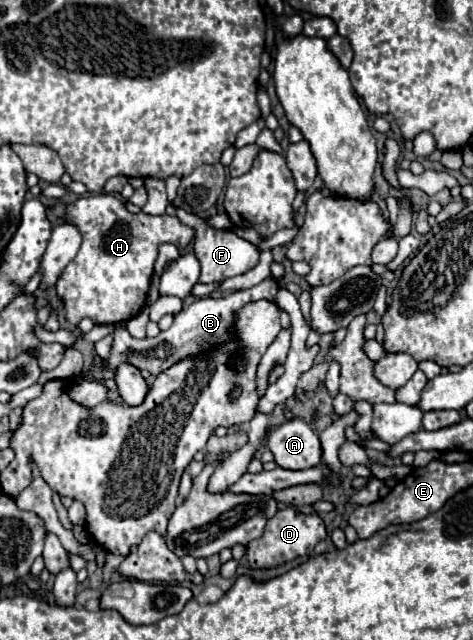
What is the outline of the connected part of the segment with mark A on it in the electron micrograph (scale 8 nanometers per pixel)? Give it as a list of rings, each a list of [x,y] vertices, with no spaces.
[[[289,419],[273,427],[263,441],[283,469],[311,469],[321,463],[319,437],[303,419]]]

